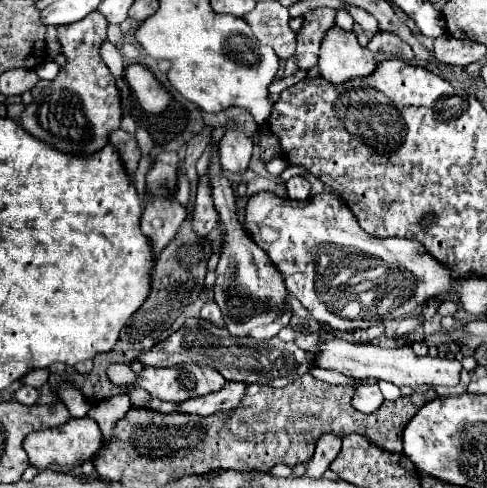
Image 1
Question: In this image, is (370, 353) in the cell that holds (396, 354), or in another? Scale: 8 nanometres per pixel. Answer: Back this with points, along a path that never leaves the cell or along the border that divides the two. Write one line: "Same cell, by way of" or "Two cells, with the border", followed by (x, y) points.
Same cell, by way of (383, 353)

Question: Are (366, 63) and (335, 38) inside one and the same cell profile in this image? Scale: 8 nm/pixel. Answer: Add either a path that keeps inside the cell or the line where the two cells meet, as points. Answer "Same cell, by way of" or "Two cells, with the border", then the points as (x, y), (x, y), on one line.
Same cell, by way of (350, 57)

